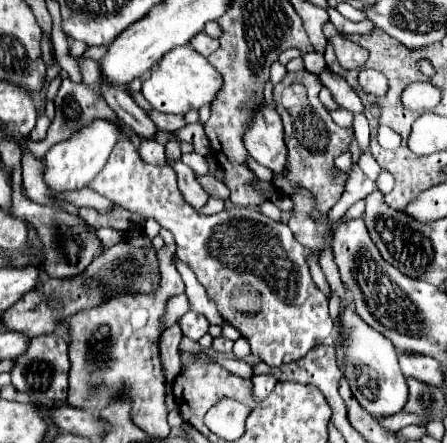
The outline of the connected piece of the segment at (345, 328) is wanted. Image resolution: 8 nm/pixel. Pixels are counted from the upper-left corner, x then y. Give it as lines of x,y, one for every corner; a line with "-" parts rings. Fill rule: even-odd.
352,305
342,307
340,311
340,333
344,341
336,351
336,359
338,365
344,367
342,373
348,379
356,401
374,417
394,415
402,411
408,399
408,385
406,385
406,377
398,367
396,347
382,333
376,333
376,329
368,327
368,323
358,317

